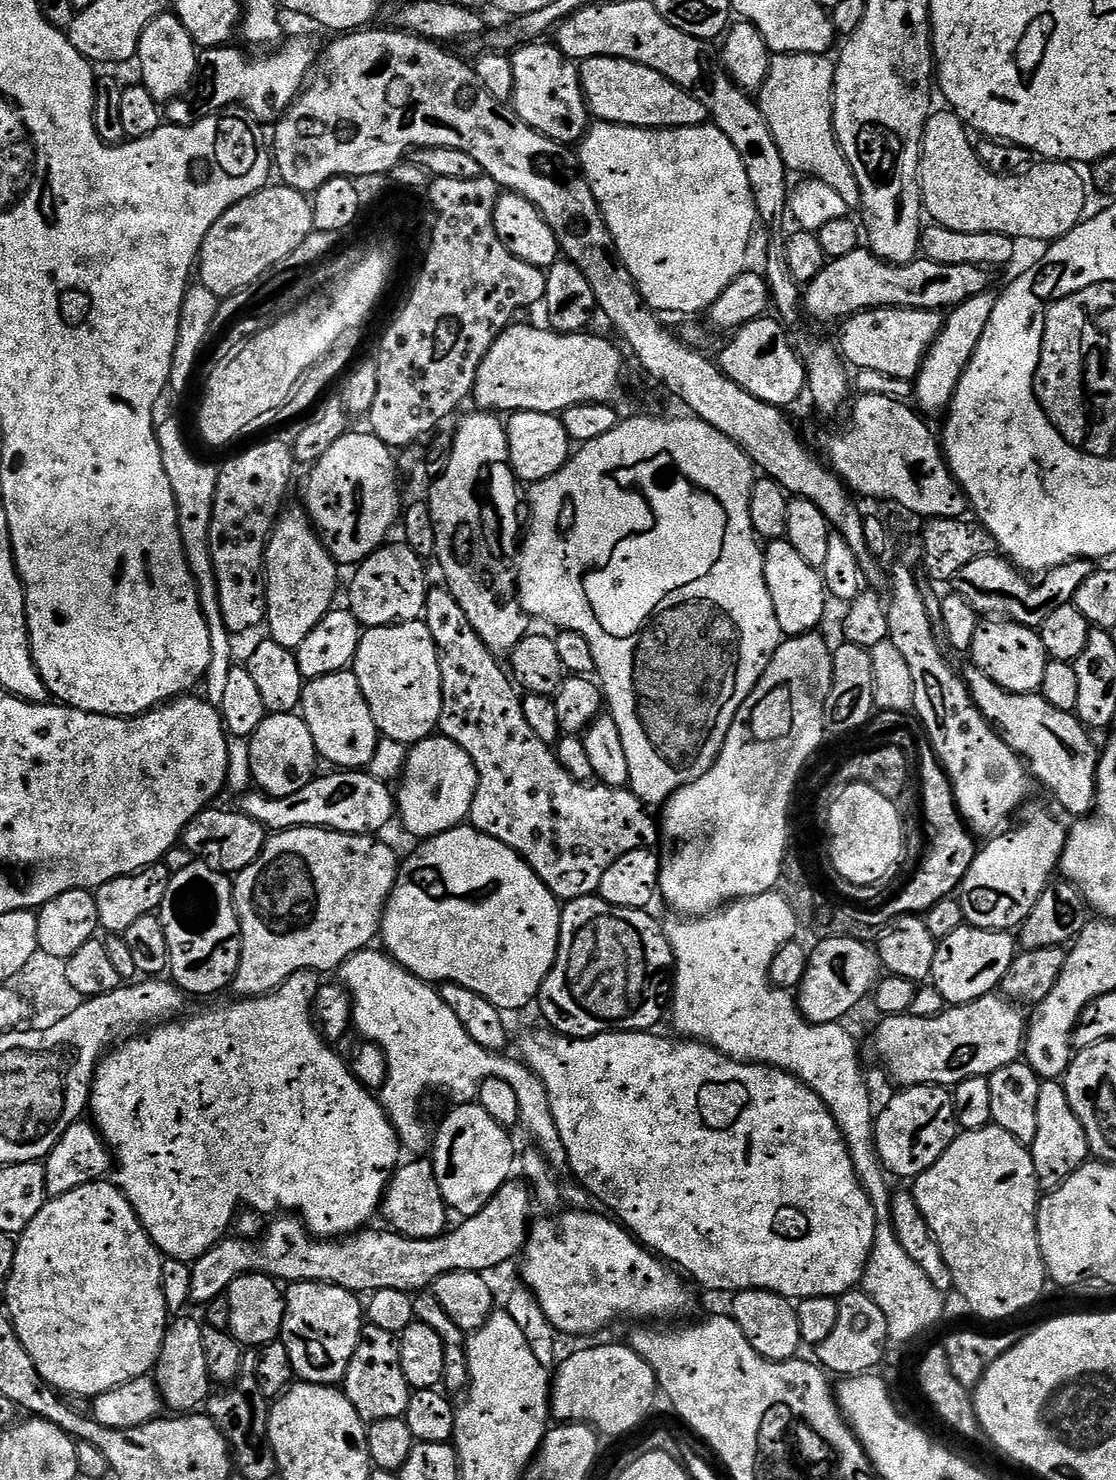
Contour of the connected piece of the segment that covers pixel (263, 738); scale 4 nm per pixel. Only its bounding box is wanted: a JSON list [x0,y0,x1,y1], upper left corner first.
[248,712,318,796]

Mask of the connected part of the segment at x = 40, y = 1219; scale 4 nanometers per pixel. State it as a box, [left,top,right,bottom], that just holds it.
[3,1179,170,1398]

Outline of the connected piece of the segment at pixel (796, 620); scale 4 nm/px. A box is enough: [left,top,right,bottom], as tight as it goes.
[763,538,830,637]

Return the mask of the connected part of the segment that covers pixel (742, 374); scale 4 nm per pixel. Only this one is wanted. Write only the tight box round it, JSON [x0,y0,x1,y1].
[718,314,808,409]

